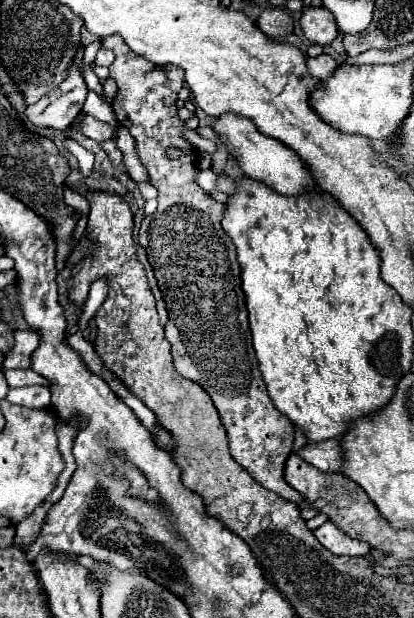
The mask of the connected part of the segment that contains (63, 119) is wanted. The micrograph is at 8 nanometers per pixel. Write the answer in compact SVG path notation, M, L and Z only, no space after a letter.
M71 62L65 80L57 88L53 88L53 92L41 96L37 104L27 106L25 114L35 126L51 126L57 130L65 130L81 112L85 96L87 86L83 82L83 76L77 64Z

